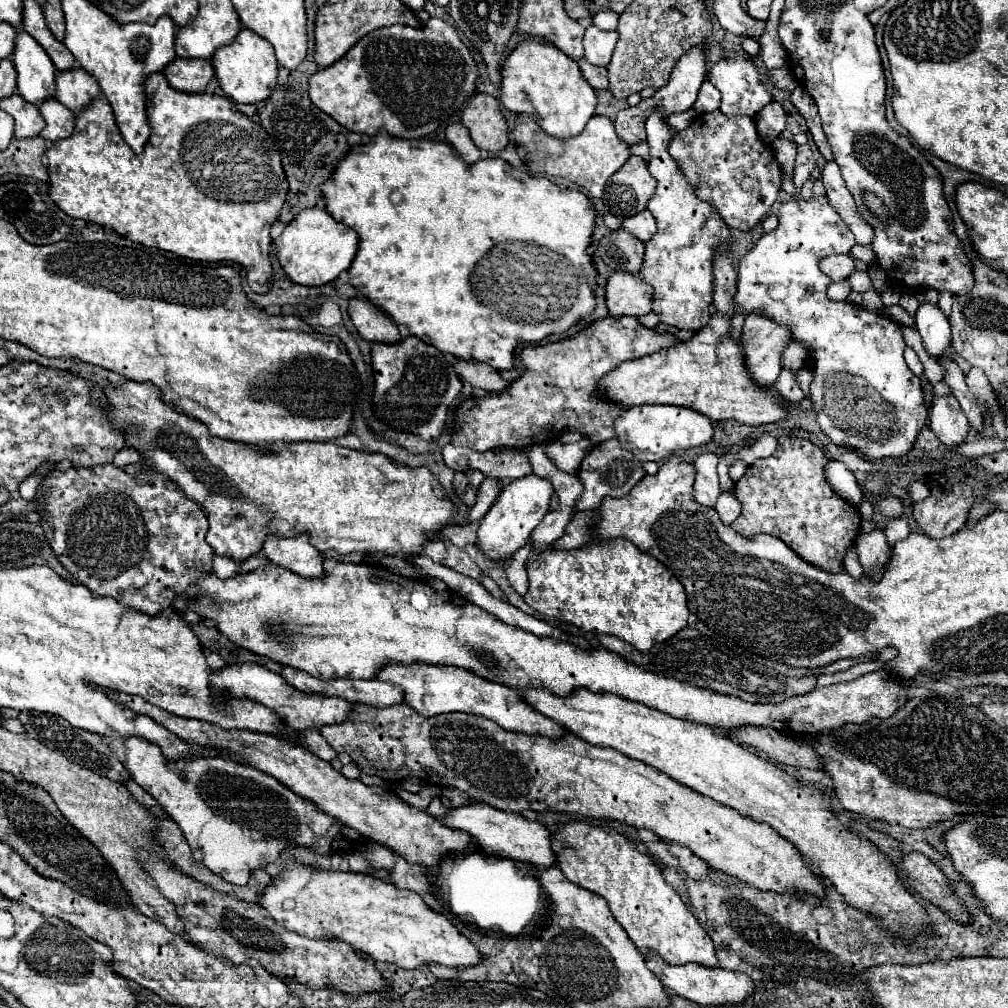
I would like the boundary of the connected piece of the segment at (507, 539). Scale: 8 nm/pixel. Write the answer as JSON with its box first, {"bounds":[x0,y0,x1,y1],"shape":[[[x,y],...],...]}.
{"bounds":[478,475,552,561],"shape":[[[528,475],[522,479],[512,481],[504,487],[496,503],[490,507],[490,511],[484,515],[478,527],[478,549],[492,561],[508,561],[526,541],[530,539],[532,529],[542,521],[542,517],[550,511],[548,503],[552,497],[552,485],[548,479],[540,479],[536,475]]]}

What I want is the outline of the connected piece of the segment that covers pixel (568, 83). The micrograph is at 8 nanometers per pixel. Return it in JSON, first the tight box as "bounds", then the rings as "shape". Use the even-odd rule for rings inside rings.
{"bounds":[500,39,596,139],"shape":[[[536,39],[520,41],[502,63],[500,101],[506,109],[530,117],[534,107],[536,123],[548,135],[554,135],[558,139],[568,139],[582,133],[596,109],[596,93],[582,77],[578,63],[572,57],[564,55],[558,47],[552,47],[552,43]]]}

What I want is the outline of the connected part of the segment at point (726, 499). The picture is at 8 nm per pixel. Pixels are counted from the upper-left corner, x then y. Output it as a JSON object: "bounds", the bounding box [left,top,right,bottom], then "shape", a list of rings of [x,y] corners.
{"bounds":[716,491,740,525],"shape":[[[724,491],[724,493],[718,497],[716,511],[718,511],[720,519],[730,525],[730,523],[740,515],[740,501],[734,497],[732,491]]]}

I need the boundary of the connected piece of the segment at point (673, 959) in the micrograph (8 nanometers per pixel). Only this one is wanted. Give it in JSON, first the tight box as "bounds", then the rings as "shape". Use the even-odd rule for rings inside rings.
{"bounds":[552,823,718,967],"shape":[[[586,823],[560,825],[552,835],[552,847],[558,855],[558,867],[566,879],[582,889],[588,889],[606,899],[612,915],[624,927],[638,951],[654,951],[662,955],[668,965],[698,963],[716,967],[718,957],[712,939],[686,909],[678,893],[664,881],[660,867],[646,853],[640,853],[636,843],[616,833],[610,827],[596,827]]]}

